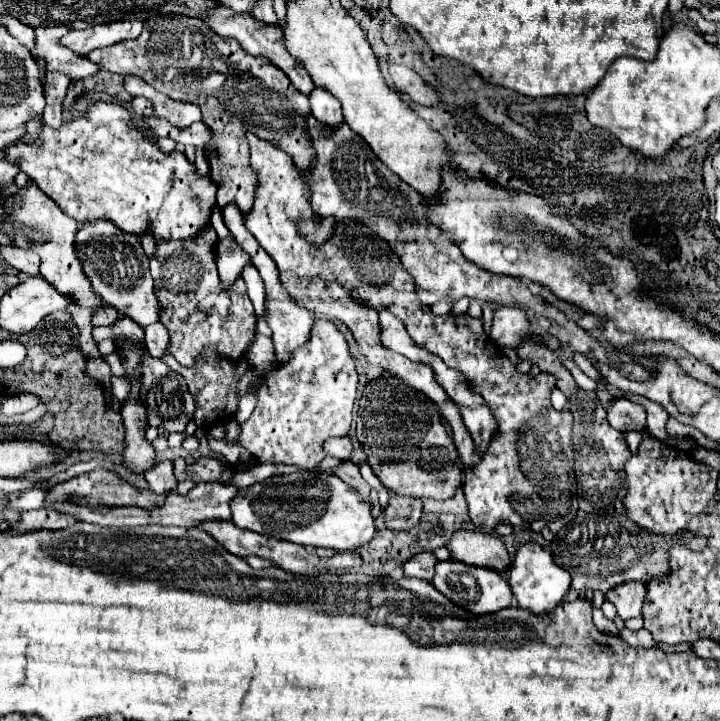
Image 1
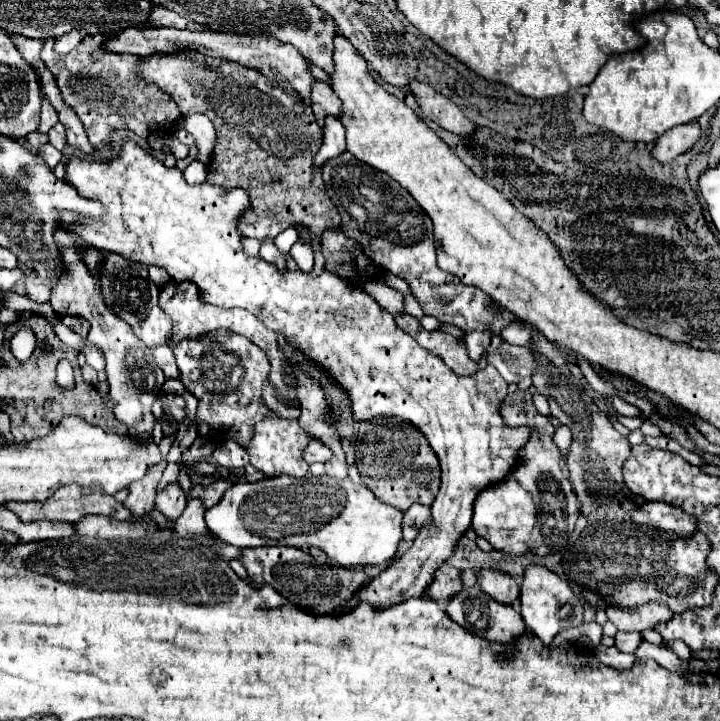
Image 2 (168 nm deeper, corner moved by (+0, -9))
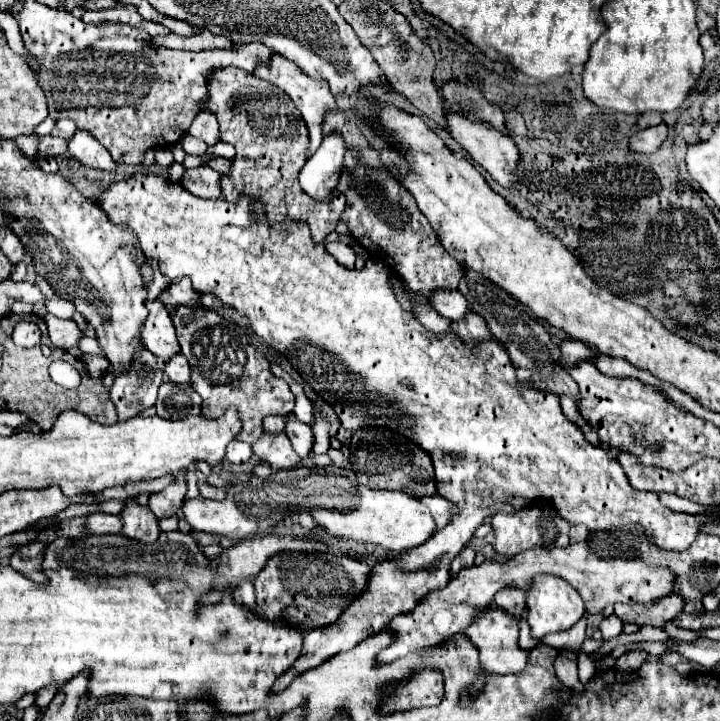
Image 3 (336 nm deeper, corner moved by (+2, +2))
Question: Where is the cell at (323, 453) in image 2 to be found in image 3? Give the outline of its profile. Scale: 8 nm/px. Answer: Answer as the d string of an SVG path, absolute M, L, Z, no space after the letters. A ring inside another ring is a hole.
M290 413L288 421L286 421L286 435L288 435L288 439L292 441L292 447L294 447L294 451L296 451L300 457L310 455L312 445L314 445L312 429L310 429L306 423L298 421L298 419L294 417L294 413Z

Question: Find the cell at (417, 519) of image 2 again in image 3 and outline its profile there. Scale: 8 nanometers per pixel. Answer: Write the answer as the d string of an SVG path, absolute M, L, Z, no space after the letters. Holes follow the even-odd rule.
M438 495L420 497L420 501L430 507L432 517L440 529L450 523L450 517L454 517L454 513L458 513L458 509L454 509L454 505L450 505L450 501L446 501L444 497L438 497Z

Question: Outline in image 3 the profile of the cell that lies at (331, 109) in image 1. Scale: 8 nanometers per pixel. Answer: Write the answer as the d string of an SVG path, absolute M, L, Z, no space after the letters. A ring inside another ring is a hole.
M330 133L324 137L322 145L306 161L300 171L300 187L304 193L314 197L316 201L330 201L332 193L338 185L338 177L344 167L344 151L342 137L338 133Z

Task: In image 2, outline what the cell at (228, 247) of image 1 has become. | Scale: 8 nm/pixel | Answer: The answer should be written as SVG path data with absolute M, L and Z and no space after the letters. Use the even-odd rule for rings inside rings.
M132 140L122 142L120 154L106 162L70 156L64 178L66 182L74 184L80 196L100 200L106 208L104 216L64 216L68 224L72 224L72 220L80 220L80 224L72 228L80 240L92 244L94 248L118 252L144 266L160 266L176 282L194 282L200 290L200 300L206 304L220 308L240 306L250 310L264 322L266 328L286 336L292 346L306 352L310 360L322 364L334 378L338 378L338 382L352 396L354 420L400 416L426 434L442 466L442 486L434 504L430 506L432 524L426 524L416 536L414 544L398 560L392 560L376 578L372 578L354 600L342 606L342 610L346 612L354 608L360 600L366 600L376 608L386 608L408 598L422 596L434 578L434 570L444 564L444 560L452 554L458 536L470 526L476 494L484 486L502 480L512 470L518 460L518 450L526 444L532 432L532 428L510 428L502 422L498 406L508 394L508 382L498 374L498 370L494 366L486 366L474 376L458 376L438 356L420 348L412 336L402 332L396 326L394 316L380 308L378 302L362 288L356 288L330 272L324 272L320 278L312 278L304 272L278 272L266 260L246 256L242 252L240 234L236 228L238 216L250 204L248 194L242 188L212 186L208 182L190 186L184 180L182 170L176 166L166 168L164 162L148 154Z

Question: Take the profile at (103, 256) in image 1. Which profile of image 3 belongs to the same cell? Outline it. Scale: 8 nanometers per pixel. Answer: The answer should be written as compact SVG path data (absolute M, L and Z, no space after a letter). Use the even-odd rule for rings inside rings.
M148 303L148 311L150 315L142 327L142 343L152 355L160 359L158 363L164 365L166 361L170 361L170 357L180 353L176 331L162 303Z

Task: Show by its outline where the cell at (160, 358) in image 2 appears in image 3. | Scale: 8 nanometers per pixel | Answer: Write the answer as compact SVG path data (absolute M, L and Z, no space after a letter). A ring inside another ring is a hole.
M174 355L166 367L164 367L164 373L168 375L170 381L174 383L190 383L190 367L188 367L188 361L184 355Z

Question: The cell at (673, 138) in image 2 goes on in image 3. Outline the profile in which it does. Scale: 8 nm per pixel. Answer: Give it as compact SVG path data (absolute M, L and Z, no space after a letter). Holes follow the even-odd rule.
M666 123L642 129L634 135L634 139L630 139L630 149L634 153L654 153L662 145L666 135L668 135L668 125Z

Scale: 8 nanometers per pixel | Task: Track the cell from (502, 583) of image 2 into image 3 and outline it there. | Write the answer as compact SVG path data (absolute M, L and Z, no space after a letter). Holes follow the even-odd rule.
M506 587L502 591L496 593L494 603L500 609L506 609L510 615L514 617L522 617L524 609L526 609L526 591L524 589L514 589L514 587Z

